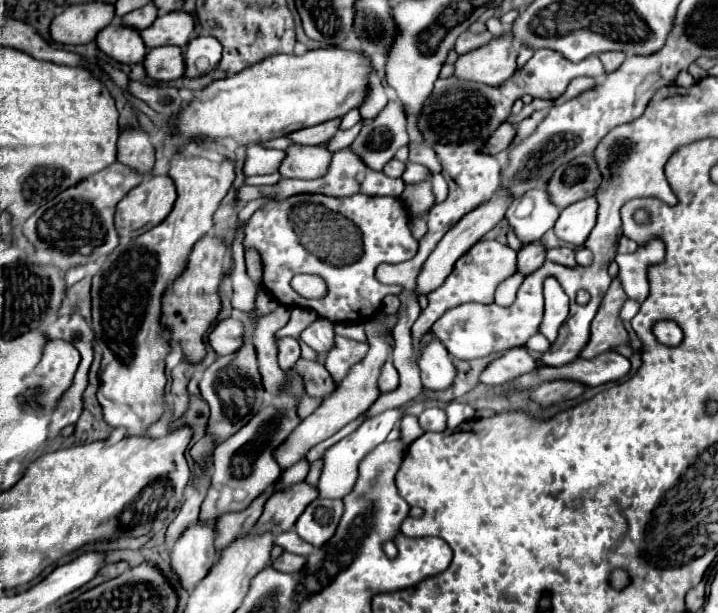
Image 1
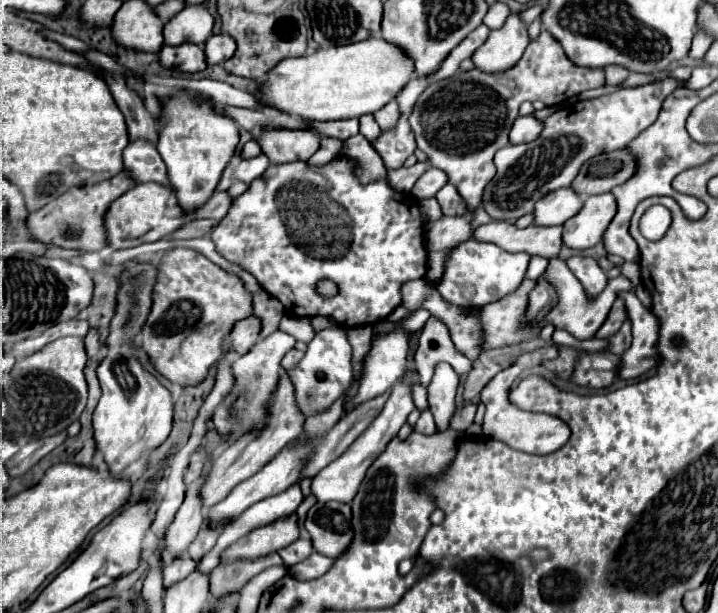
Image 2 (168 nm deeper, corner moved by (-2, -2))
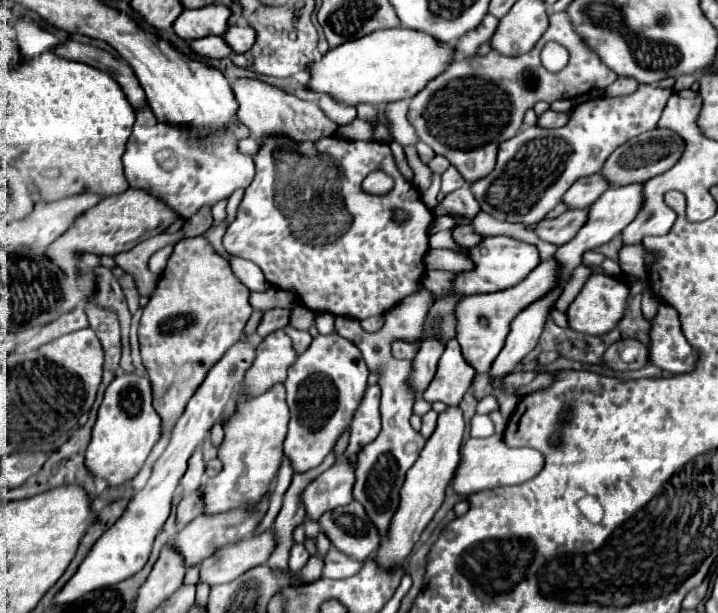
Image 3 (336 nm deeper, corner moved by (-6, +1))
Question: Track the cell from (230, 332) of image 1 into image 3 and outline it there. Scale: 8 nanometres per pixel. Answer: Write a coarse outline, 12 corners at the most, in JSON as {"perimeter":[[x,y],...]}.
{"perimeter":[[290,310],[264,312],[256,334],[260,338],[290,322]]}

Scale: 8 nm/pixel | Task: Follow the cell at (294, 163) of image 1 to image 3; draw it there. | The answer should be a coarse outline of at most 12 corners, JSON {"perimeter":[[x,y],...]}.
{"perimeter":[[254,78],[234,80],[238,120],[258,138],[336,132],[318,104]]}

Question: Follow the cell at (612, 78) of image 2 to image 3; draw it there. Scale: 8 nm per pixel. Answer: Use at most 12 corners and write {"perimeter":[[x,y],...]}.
{"perimeter":[[620,76],[606,96],[628,96],[638,88],[636,80]]}

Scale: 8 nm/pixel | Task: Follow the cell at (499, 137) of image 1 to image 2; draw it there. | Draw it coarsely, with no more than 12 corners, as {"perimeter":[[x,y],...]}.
{"perimeter":[[518,117],[510,131],[510,143],[530,143],[542,131],[532,117]]}

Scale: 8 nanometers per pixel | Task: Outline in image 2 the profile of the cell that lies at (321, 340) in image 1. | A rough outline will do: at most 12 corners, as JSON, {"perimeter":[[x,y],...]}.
{"perimeter":[[344,327],[308,343],[290,371],[302,413],[324,411],[352,379]]}

